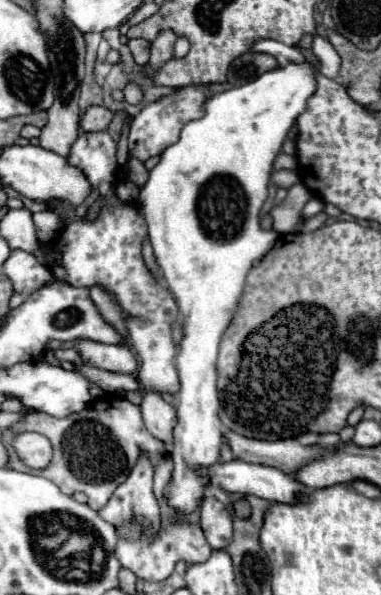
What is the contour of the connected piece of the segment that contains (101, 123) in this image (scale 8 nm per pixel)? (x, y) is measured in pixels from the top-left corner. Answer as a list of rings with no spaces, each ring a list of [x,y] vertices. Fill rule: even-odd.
[[[89,106],[83,116],[79,118],[79,130],[93,132],[93,130],[107,130],[113,112],[103,106]]]

